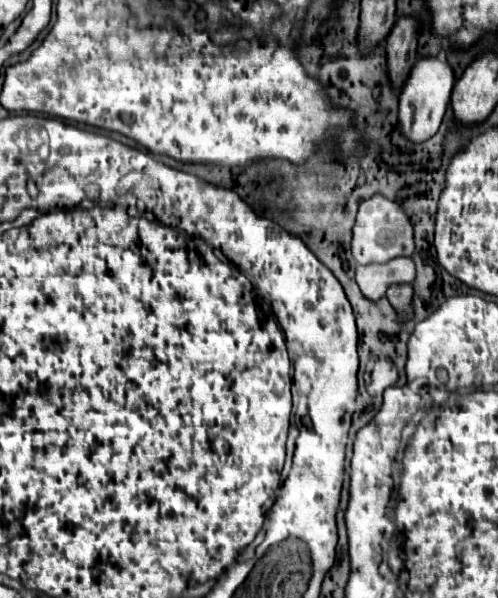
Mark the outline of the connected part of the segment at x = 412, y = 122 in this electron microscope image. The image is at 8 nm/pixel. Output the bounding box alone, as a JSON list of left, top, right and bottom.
[400,56,454,142]

